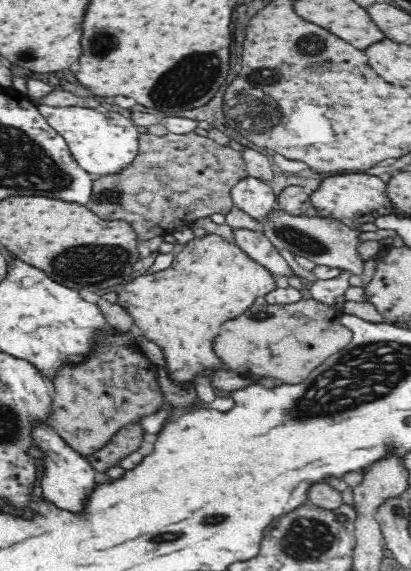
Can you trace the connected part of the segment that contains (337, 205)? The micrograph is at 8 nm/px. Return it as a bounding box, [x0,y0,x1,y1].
[309,173,394,231]

